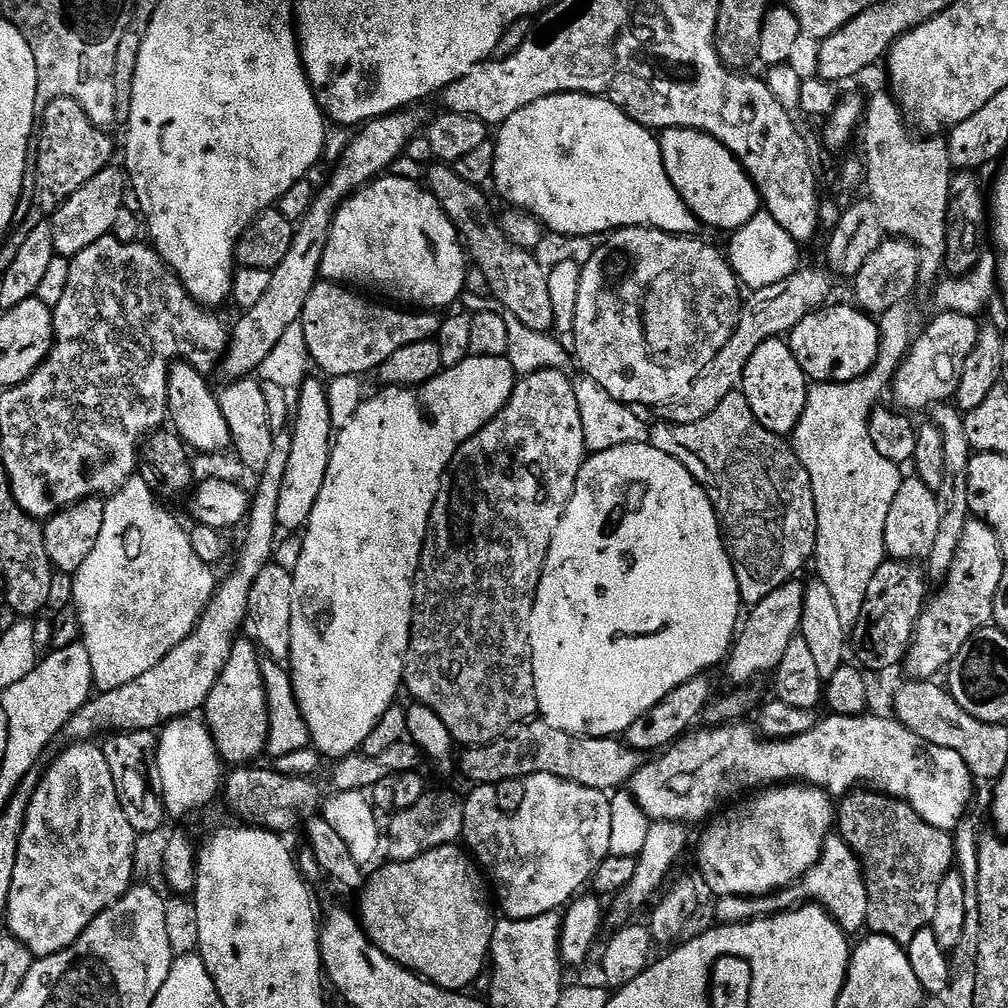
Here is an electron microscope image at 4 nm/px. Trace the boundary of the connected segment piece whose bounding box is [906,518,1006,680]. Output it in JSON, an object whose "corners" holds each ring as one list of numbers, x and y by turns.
{"corners":[[970,518,962,538,958,542,958,554,954,554,954,563,950,565,950,574,939,585,940,592,927,601,920,620,916,623,916,635,908,649,906,669,913,680,932,680,943,673,951,662,966,646,969,640,993,623,992,611,1002,574,1006,571,1006,558,998,542,996,532,981,520]]}

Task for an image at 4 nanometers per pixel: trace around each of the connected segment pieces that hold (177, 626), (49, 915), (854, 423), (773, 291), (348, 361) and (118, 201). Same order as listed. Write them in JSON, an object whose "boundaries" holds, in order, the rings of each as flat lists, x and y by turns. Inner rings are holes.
{"boundaries":[[[140,474,133,476,125,488,120,489,105,503,102,534,98,534,98,542,94,542,94,550,90,550,86,562,82,562,80,569,75,572,73,580,76,581,72,584,72,592,76,595,74,608,80,615,82,643,86,646,92,663,92,683,100,692,109,692,118,686,134,682,134,678,142,678,142,674,146,674,146,670,154,670,154,666,162,663,166,654,170,654,170,650,174,650,174,646,178,646,196,629,200,615,207,610,208,604,212,601,212,595,215,594,218,587,218,576,215,576,212,573,213,569,204,564,203,560,198,558,198,554,195,553,193,537,189,533,184,533,183,526,156,501,158,496,153,485,151,483,148,485,142,476]],[[76,742,61,754,56,760,56,769,48,776,48,789,37,791,32,797,32,805,28,808,28,819,24,822,24,832,20,836,20,846,18,848,18,862,16,863,16,877,10,886,10,898,8,899,8,919,7,931,11,935,17,936,22,943,33,954,33,957,39,958,58,954,66,950,74,942,78,942,80,935,100,914,105,912,112,905,117,904,129,888,133,887,134,873,136,872,136,837,138,835,136,827,132,824,124,804,120,800,120,790,114,782,114,774,110,768,110,762,106,762,106,754,103,747,97,746,92,742]],[[907,303,899,304,894,306,894,310,886,310,884,315,879,317,880,354,878,362,865,376,841,384,816,384,809,391,805,412,794,433,794,447,802,466,806,466,810,474,816,503,814,565,816,564,817,570,820,571,819,583,830,586,830,594,838,605,838,614,841,615,845,626,855,625,866,602,866,590,870,590,874,574,878,574,878,570,884,565,886,518,890,515,890,506,894,506,894,498,898,494,902,479,901,465,890,462,882,458,882,454,878,454,870,421,873,408,881,403,880,395,887,388,889,391,890,385,895,381,896,372,908,355,912,341,918,335,916,312,908,307]],[[804,266,782,282,755,289,751,296,752,301,747,301,730,342,709,364,703,365,704,380,697,382,693,392,688,392,685,396,684,393,677,395,676,399,663,405,663,419,667,423,693,424,702,422,702,418,714,414,714,410,722,406,722,398,741,387,747,363,754,356,758,346,762,346,768,339,780,338,791,333,792,328,798,326,798,322,802,322,802,318,825,307,831,301,828,299,832,296,832,280,822,269]],[[321,279,306,300,302,323,311,354,311,363,325,372,328,378,352,375,363,377,364,372,375,373,402,346,426,342,439,333,441,317,432,310,405,310,400,306,387,308,367,300,367,295,351,287],[360,295,360,296,359,296],[404,311,404,312,403,312]],[[109,166,94,175,94,178,61,205,50,219,57,257,77,256,82,250,86,250,86,246,109,235,114,226,114,218,118,218,120,209,125,207,124,191,127,193,129,188,130,180,125,169,120,166]]]}

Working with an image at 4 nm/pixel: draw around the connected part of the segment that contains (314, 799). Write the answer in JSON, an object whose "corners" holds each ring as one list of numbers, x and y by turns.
{"corners":[[236,766,227,773,222,785,222,800,236,816,241,816,248,826,264,828,268,832,285,834,292,832,305,818,319,813,322,808,322,795,316,780,307,776,288,776,260,766]]}

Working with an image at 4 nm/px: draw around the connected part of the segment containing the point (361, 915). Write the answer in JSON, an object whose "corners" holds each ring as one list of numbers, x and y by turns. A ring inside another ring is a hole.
{"corners":[[443,844,413,860,392,860,373,876,371,873,359,893,358,919,370,939,394,962,451,992,471,989,468,987,483,974,484,963,487,965,490,960,492,935,498,921,496,916,492,917,492,908,488,905,489,889,487,892,476,884,467,855,463,847]]}

